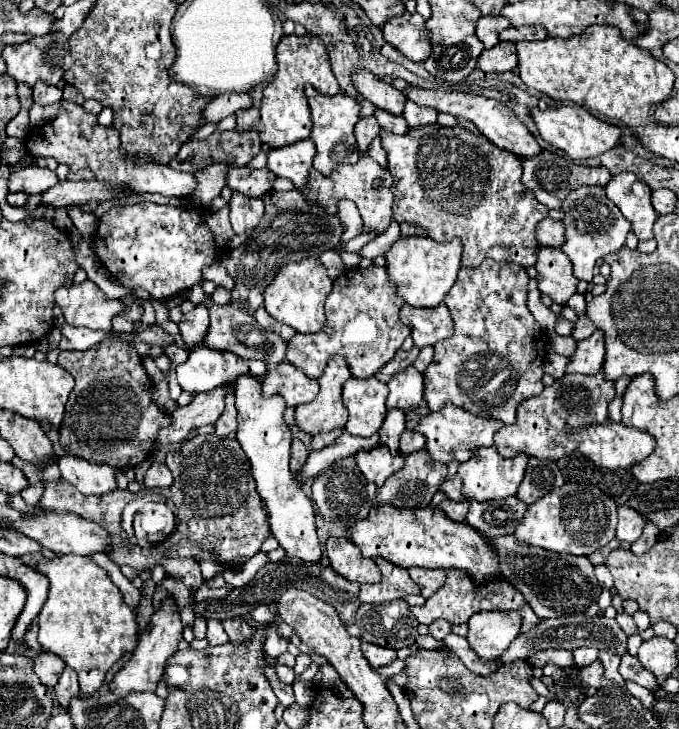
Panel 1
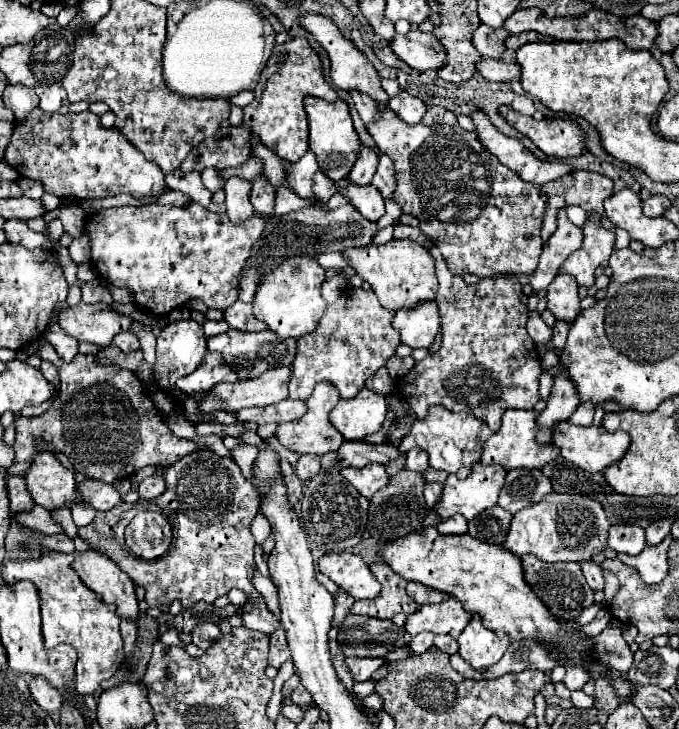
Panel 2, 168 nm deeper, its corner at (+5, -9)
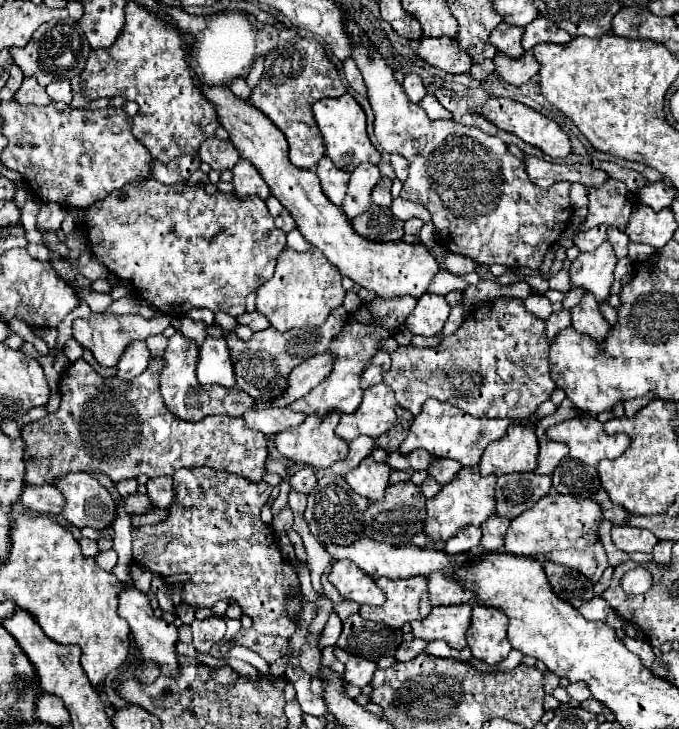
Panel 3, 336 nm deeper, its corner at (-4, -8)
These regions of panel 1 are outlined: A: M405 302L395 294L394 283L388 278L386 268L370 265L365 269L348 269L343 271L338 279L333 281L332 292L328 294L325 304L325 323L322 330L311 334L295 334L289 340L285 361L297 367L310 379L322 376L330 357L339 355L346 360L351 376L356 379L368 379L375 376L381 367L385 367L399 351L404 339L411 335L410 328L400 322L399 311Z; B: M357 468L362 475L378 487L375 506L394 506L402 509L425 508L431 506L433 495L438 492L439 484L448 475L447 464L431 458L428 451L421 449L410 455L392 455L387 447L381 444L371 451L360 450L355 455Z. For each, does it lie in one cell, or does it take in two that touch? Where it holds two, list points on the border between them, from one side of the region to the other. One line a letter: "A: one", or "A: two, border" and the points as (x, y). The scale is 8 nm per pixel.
A: one
B: two, border (405, 456), (402, 466), (378, 488)

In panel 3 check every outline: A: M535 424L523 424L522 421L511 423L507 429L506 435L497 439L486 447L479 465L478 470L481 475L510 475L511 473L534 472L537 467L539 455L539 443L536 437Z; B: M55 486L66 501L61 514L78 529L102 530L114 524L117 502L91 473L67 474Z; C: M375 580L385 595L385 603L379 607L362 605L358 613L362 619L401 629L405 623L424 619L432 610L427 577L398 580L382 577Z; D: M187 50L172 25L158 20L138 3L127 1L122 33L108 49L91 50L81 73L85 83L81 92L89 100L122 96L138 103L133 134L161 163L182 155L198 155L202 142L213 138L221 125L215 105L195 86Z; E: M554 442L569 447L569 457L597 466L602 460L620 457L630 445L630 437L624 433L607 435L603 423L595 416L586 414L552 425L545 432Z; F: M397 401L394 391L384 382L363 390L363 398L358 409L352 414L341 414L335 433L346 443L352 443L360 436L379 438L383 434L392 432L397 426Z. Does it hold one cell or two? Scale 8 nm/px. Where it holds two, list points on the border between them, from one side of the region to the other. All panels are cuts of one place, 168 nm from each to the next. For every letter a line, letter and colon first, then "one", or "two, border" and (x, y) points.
A: one
B: one
C: one
D: one
E: one
F: one

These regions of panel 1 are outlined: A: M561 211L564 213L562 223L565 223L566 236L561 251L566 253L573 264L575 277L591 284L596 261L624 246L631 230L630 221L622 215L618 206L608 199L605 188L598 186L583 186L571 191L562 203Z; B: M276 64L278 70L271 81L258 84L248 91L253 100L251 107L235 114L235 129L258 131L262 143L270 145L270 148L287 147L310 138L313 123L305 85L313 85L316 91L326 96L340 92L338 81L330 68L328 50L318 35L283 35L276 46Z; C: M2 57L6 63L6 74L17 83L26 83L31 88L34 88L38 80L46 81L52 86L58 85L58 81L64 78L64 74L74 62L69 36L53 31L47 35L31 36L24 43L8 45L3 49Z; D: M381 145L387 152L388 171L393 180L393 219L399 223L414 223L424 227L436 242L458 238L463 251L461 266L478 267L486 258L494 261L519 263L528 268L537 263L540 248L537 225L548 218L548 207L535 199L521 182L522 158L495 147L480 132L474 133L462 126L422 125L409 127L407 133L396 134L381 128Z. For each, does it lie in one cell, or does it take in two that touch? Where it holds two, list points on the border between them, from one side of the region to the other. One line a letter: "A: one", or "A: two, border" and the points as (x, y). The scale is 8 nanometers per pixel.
A: one
B: one
C: one
D: one

